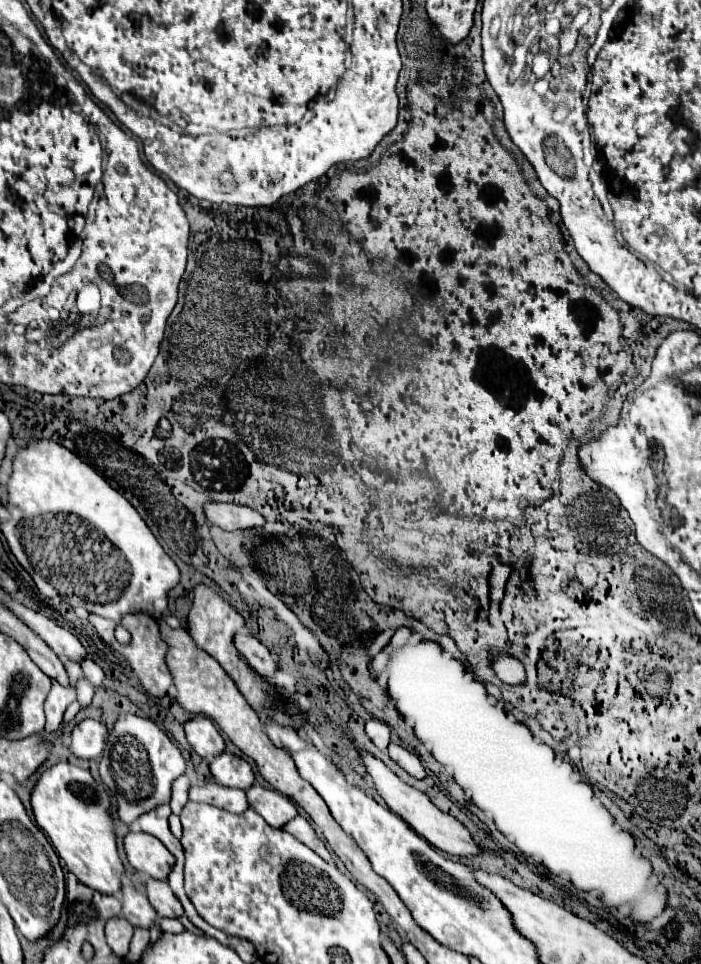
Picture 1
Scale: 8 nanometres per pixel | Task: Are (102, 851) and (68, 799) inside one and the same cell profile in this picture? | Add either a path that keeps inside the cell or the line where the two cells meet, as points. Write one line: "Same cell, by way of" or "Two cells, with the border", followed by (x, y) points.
Same cell, by way of (82, 830)

